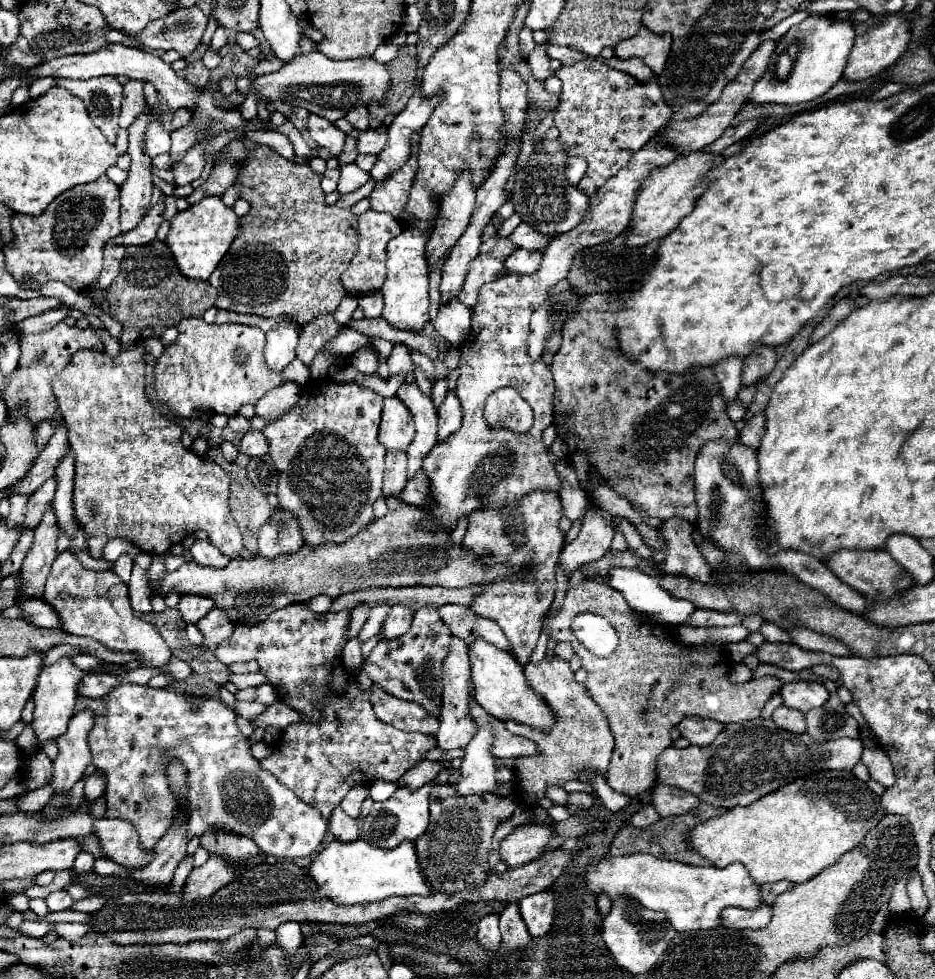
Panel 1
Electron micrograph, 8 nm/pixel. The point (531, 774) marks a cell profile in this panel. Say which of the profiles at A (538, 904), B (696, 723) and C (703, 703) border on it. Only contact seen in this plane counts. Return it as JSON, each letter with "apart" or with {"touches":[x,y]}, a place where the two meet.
{"A":"apart","B":"apart","C":{"touches":[607,722]}}

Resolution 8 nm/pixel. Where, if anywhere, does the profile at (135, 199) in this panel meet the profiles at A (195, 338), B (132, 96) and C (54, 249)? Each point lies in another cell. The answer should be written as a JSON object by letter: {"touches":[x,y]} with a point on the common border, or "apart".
{"A":"apart","B":{"touches":[138,118]},"C":{"touches":[119,209]}}

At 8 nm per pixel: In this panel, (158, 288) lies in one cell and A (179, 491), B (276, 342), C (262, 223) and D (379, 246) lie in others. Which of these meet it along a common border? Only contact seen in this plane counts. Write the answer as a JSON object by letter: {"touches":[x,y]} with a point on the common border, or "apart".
{"A":{"touches":[132,344]},"B":"apart","C":{"touches":[216,290]},"D":"apart"}

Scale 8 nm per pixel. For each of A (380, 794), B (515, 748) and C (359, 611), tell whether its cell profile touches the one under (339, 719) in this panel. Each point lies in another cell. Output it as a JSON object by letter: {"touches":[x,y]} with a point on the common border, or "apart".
{"A":{"touches":[384,781]},"B":"apart","C":{"touches":[349,625]}}

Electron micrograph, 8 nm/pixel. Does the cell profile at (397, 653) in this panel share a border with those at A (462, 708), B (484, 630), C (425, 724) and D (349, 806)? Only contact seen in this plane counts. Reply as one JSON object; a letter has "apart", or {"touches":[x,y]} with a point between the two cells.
{"A":{"touches":[442,674]},"B":{"touches":[445,622]},"C":{"touches":[403,699]},"D":"apart"}

